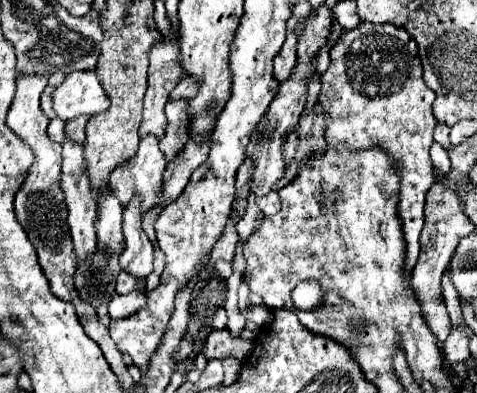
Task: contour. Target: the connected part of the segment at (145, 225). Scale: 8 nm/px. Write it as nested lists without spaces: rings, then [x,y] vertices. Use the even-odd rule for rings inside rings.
[[[155,207],[146,211],[142,215],[142,228],[146,234],[155,234],[154,225],[160,215],[160,212],[163,211],[164,207]]]

